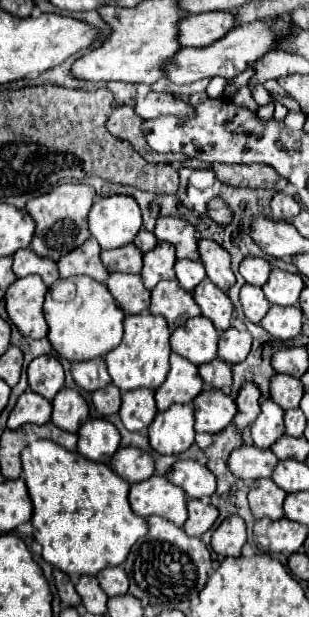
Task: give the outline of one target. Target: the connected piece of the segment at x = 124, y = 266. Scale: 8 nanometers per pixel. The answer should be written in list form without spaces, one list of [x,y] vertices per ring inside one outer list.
[[[133,243],[101,253],[101,261],[109,273],[139,273],[143,267],[141,259],[143,253]]]

